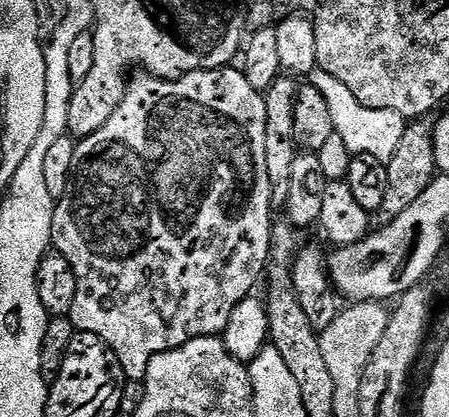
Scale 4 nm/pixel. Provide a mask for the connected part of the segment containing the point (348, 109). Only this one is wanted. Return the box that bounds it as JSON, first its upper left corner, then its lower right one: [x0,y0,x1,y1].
[308,68,407,163]

